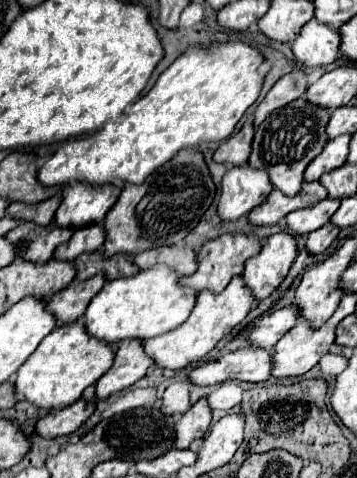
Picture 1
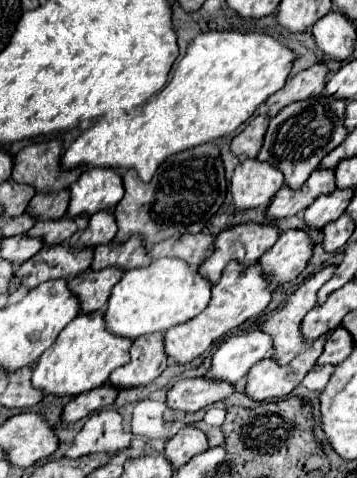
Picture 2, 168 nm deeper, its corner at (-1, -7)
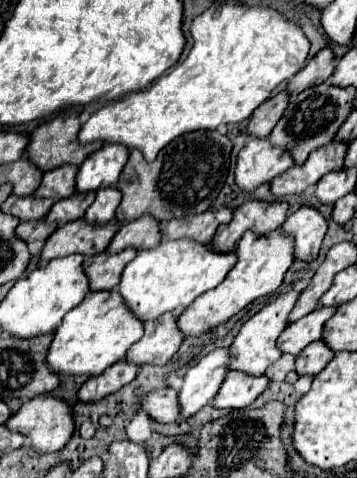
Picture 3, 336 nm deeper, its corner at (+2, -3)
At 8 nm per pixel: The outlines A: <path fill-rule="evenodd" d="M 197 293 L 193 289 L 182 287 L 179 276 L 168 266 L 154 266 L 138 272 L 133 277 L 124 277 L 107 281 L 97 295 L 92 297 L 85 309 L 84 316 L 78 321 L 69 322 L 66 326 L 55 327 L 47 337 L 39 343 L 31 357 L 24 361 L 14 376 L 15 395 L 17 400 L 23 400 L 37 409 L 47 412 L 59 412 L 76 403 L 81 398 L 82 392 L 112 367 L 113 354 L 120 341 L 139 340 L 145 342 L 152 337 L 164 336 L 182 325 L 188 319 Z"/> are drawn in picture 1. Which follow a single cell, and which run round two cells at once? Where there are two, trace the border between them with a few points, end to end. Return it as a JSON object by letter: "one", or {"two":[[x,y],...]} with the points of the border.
{"A":{"two":[[82,319],[84,332],[87,335],[115,347]]}}

